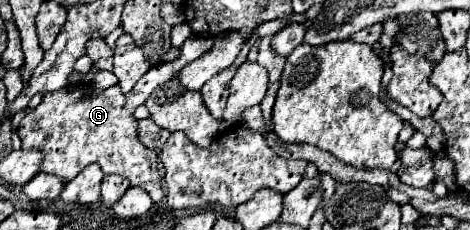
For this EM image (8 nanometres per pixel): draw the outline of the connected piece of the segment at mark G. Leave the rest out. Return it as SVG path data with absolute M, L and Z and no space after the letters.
M192 35L182 45L182 57L174 63L158 63L134 85L132 91L120 93L120 87L108 87L104 91L94 89L90 83L70 83L60 91L46 93L42 103L28 111L18 125L18 135L24 149L40 149L44 161L40 171L52 173L62 181L72 181L86 165L98 163L106 175L122 175L132 187L144 189L154 203L160 203L164 193L158 173L156 151L144 147L136 139L134 109L146 101L146 97L164 81L172 79L184 65L198 59L212 47L212 37Z

